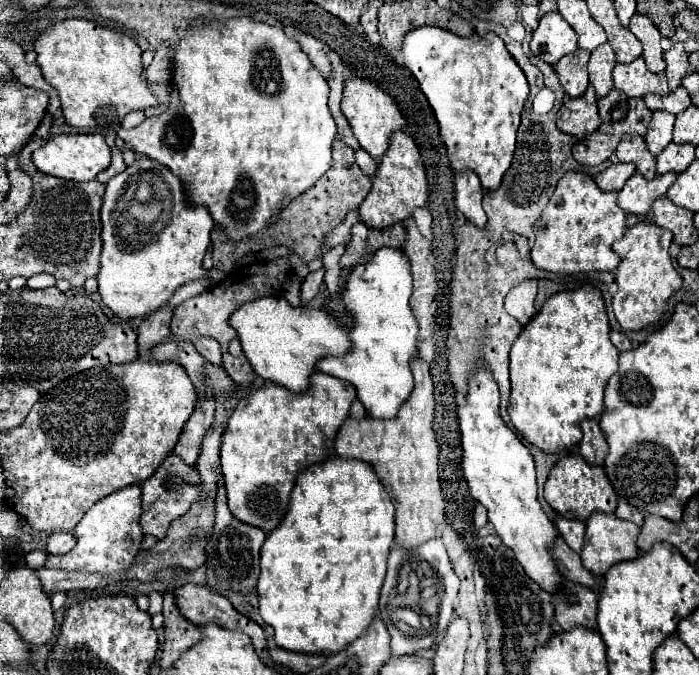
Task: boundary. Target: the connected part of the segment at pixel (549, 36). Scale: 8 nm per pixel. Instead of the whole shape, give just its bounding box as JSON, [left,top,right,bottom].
[531,13,577,65]

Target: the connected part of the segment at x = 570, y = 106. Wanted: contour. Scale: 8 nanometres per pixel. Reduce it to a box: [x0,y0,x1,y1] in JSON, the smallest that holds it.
[557,85,601,139]

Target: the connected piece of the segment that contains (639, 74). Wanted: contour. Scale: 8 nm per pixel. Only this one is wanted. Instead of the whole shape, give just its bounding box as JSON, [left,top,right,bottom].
[613,57,667,97]

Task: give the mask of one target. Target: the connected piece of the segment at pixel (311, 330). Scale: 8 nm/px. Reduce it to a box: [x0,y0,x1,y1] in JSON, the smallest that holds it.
[229,297,347,393]

